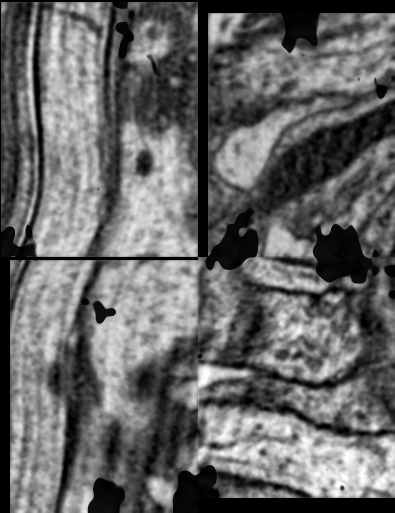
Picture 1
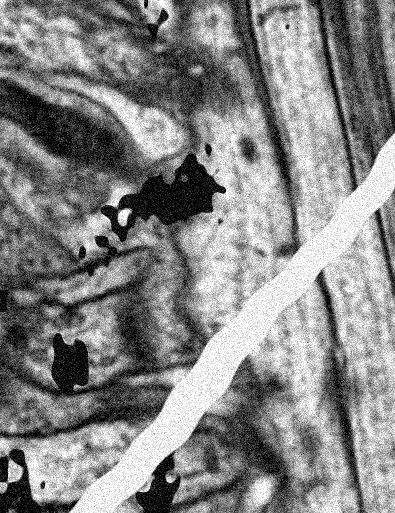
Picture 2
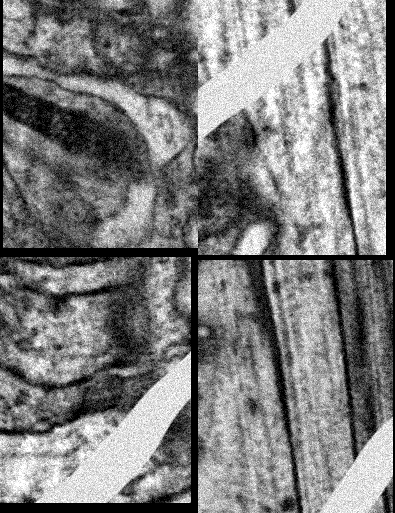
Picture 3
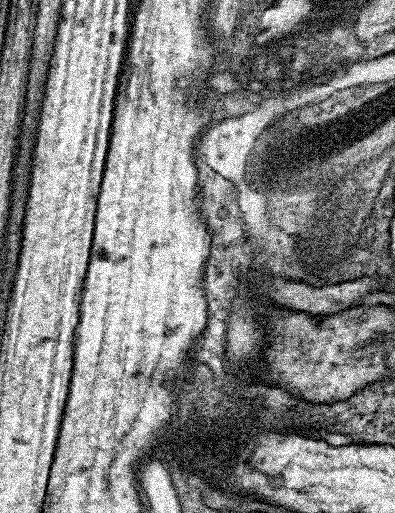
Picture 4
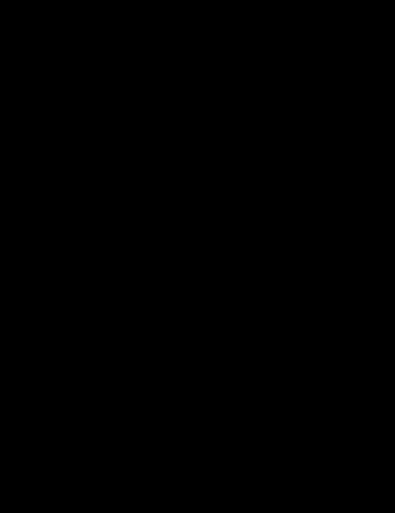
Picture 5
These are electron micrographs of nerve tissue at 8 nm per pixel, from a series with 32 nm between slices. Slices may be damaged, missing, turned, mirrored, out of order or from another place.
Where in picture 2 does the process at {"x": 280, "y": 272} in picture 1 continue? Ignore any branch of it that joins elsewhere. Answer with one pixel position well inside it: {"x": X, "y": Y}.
{"x": 116, "y": 272}

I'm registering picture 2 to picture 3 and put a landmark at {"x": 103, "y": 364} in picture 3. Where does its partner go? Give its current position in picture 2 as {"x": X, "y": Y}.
{"x": 112, "y": 373}

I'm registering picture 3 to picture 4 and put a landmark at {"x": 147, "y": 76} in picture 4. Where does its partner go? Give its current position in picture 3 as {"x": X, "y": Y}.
{"x": 240, "y": 324}

